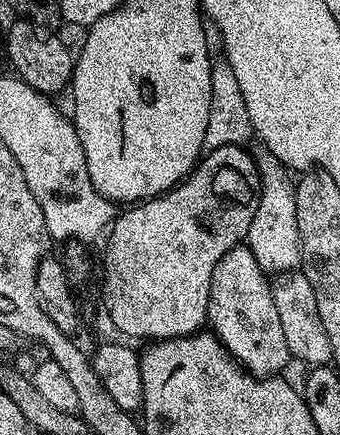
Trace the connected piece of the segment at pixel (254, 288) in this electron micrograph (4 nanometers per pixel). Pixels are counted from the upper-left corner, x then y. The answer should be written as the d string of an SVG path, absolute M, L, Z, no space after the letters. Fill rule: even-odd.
M239 244L225 252L212 272L207 306L208 326L246 373L253 374L255 378L268 378L281 375L291 356L284 341L280 316L276 312L271 279L266 279L267 271L259 255L254 255L247 246Z

